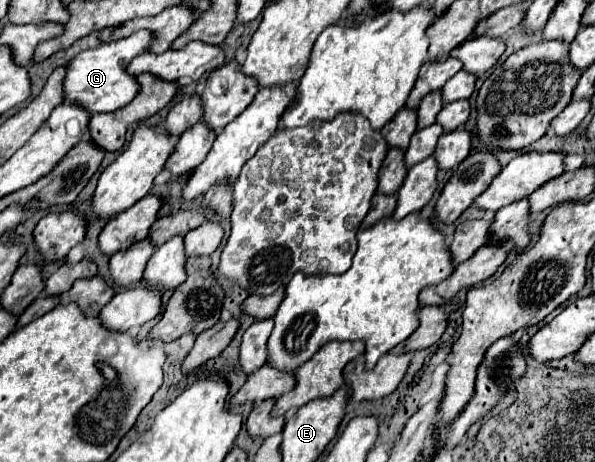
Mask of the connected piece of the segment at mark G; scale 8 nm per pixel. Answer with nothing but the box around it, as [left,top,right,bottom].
[63,31,153,113]

